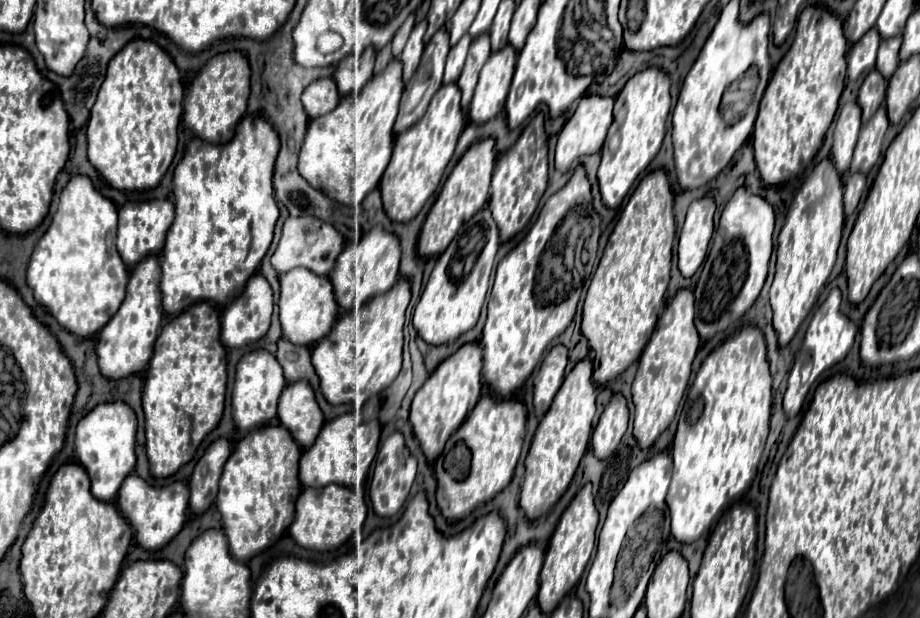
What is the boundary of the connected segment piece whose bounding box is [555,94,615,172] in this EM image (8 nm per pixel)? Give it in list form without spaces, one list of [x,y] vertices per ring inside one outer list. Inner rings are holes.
[[[587,94],[579,100],[577,110],[569,118],[569,122],[561,128],[557,136],[557,146],[555,146],[555,168],[559,172],[567,172],[573,166],[573,160],[577,160],[583,154],[595,154],[601,150],[603,140],[607,136],[609,124],[611,124],[611,112],[613,112],[613,98],[611,96],[601,96],[601,94]]]

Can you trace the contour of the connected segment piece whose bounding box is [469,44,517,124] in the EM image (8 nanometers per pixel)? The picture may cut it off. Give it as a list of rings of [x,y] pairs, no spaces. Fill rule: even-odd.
[[[511,44],[489,56],[483,72],[479,74],[479,82],[469,106],[469,118],[475,124],[483,124],[503,110],[515,70],[515,60],[517,52]]]

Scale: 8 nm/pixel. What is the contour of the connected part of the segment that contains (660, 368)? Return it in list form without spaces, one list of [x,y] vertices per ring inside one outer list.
[[[687,288],[677,290],[677,294],[667,302],[669,324],[657,324],[651,340],[647,342],[639,368],[633,380],[633,404],[635,404],[635,420],[633,420],[633,436],[637,444],[647,450],[657,440],[657,436],[669,426],[673,420],[681,396],[687,388],[691,376],[691,364],[699,348],[699,334],[693,324],[693,292]]]

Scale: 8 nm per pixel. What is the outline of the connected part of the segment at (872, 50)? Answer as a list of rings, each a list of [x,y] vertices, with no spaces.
[[[871,28],[871,32],[867,32],[867,36],[863,36],[863,40],[859,40],[859,44],[853,44],[849,58],[847,58],[849,80],[857,80],[861,74],[875,68],[875,56],[877,56],[879,42],[881,42],[881,36],[879,36],[877,28]]]

